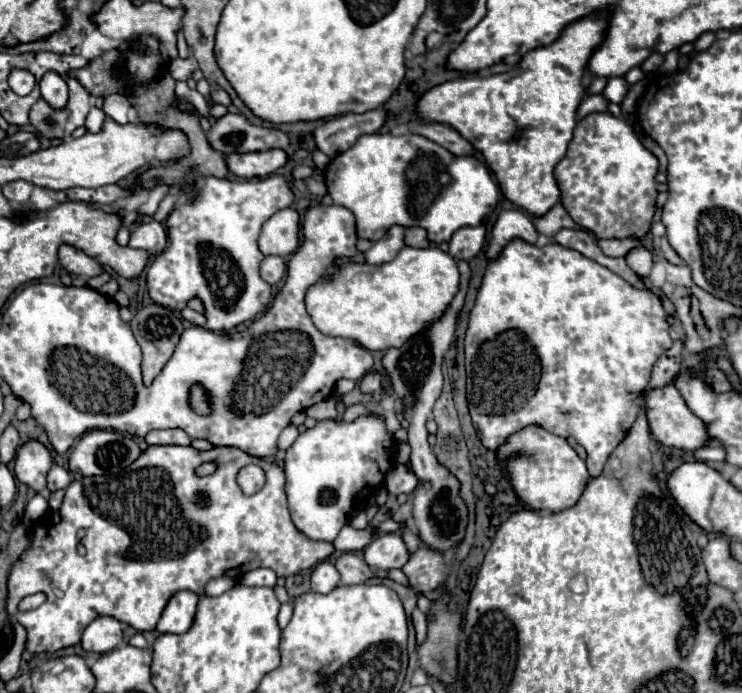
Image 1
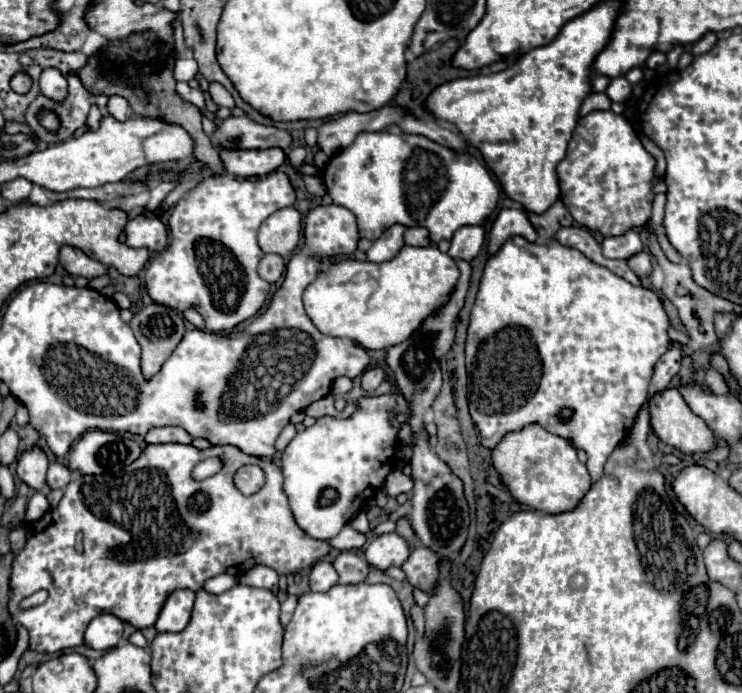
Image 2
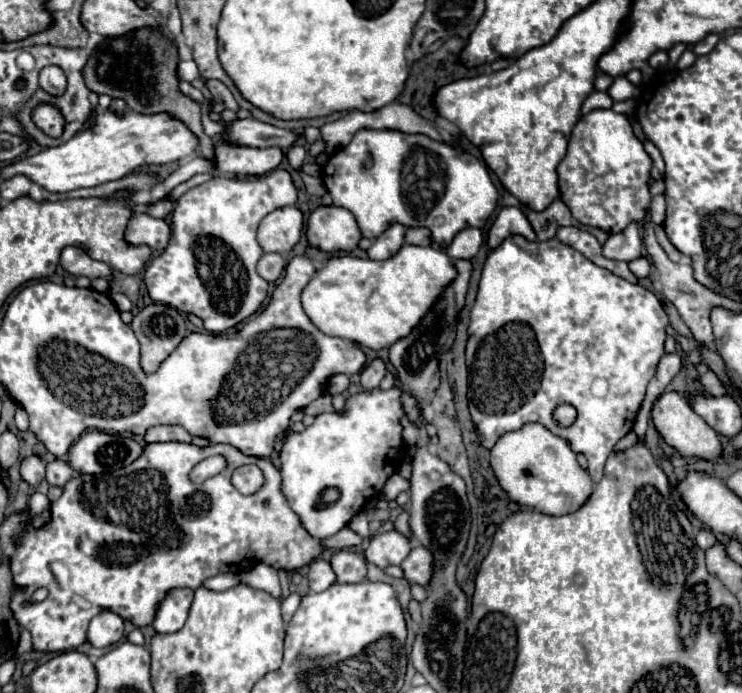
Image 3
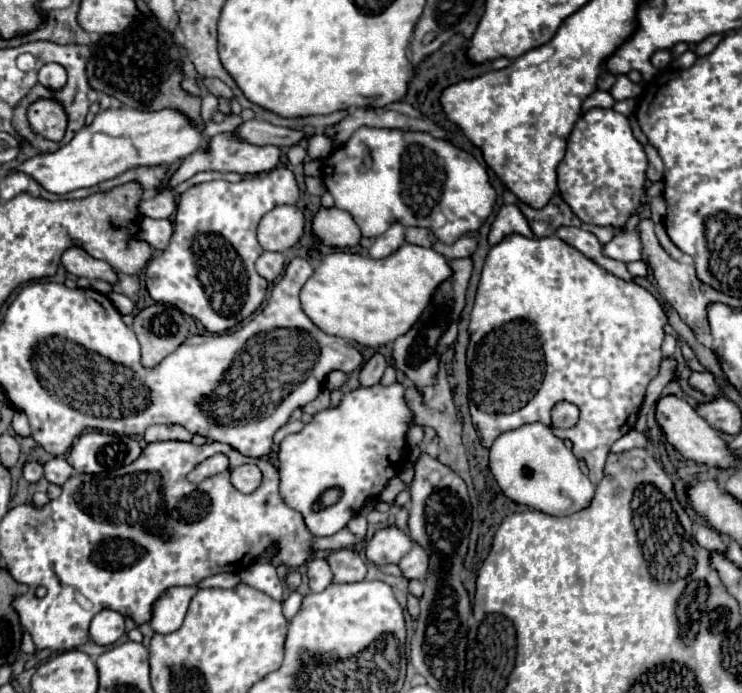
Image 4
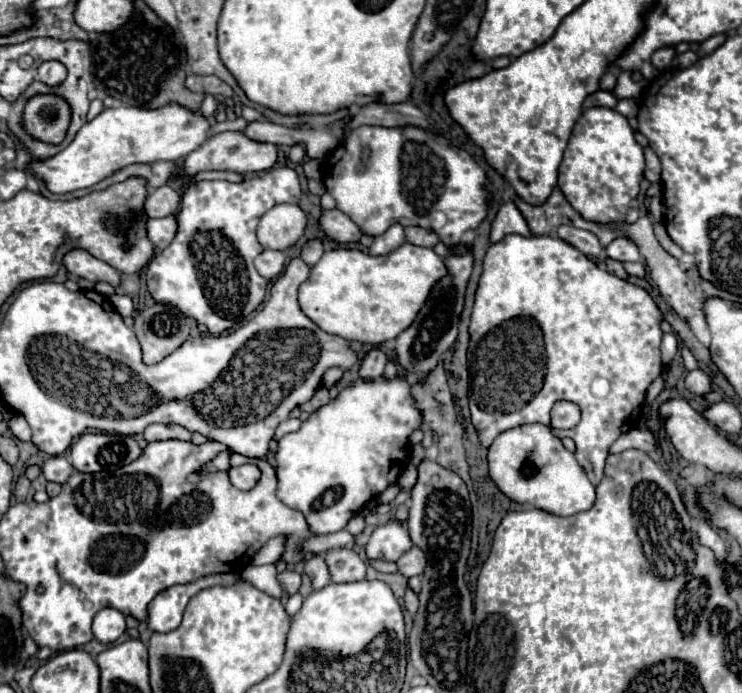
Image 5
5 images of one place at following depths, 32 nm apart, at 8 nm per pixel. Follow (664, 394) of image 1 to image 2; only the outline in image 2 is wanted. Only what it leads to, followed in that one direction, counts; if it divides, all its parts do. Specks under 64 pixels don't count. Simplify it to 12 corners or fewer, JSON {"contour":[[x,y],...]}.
{"contour":[[674,388],[650,400],[656,436],[682,454],[710,452],[716,436]]}

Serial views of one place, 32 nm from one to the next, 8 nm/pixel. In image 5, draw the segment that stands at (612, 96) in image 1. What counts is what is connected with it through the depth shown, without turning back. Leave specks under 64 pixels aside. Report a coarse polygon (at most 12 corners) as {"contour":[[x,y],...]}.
{"contour":[[618,72],[616,98],[640,98],[632,72]]}

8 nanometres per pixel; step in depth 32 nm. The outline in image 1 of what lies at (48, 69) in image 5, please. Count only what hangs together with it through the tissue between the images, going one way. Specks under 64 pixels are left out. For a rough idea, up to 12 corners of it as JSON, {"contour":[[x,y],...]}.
{"contour":[[56,72],[40,78],[42,98],[54,108],[68,102],[68,86]]}

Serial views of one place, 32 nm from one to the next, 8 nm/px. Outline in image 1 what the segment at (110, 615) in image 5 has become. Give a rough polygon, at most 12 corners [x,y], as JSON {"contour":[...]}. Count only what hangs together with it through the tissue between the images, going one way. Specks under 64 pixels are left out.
{"contour":[[98,616],[82,636],[88,652],[110,652],[122,640],[122,622]]}

